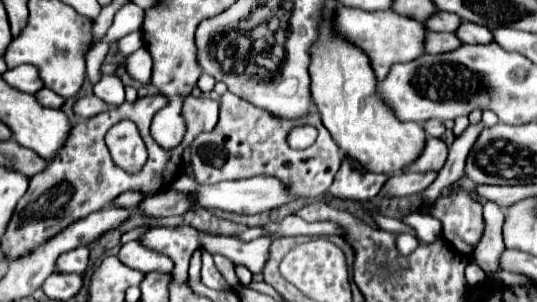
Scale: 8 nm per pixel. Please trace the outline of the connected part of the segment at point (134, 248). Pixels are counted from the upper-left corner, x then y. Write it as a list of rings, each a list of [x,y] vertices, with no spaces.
[[[130,241],[130,243],[122,245],[120,251],[118,251],[118,259],[124,265],[136,269],[136,271],[142,271],[144,275],[150,273],[150,271],[170,273],[172,267],[174,267],[172,259],[168,259],[162,253],[156,253],[156,251],[150,251],[146,247],[142,247],[138,241]]]

